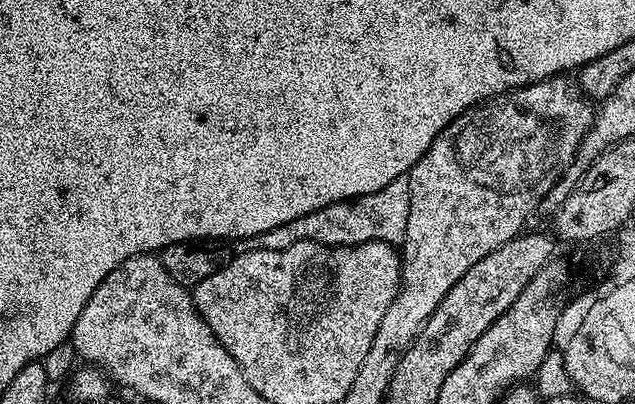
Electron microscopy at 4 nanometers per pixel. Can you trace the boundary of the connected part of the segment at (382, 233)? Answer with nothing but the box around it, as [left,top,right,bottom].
[236,176,409,252]

